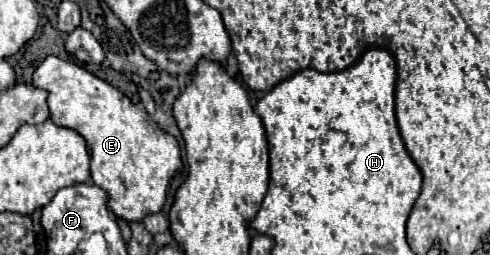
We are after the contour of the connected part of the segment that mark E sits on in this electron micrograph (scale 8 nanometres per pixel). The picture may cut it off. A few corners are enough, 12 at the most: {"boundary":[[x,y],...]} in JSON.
{"boundary":[[58,56],[36,68],[50,120],[90,148],[128,222],[162,210],[174,136],[118,88]]}

